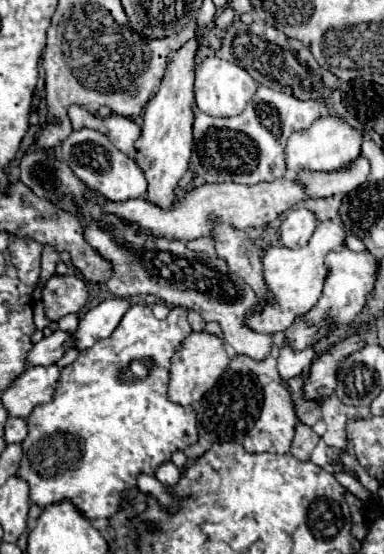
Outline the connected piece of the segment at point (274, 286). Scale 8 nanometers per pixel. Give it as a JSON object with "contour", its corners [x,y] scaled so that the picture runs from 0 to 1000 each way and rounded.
{"contour":[[[852,395],[826,406],[826,413],[799,442],[789,442],[779,449],[753,449],[737,442],[695,449],[685,460],[685,482],[690,482],[685,493],[690,493],[690,511],[711,525],[716,540],[711,540],[711,547],[680,547],[685,561],[680,561],[680,569],[659,569],[643,576],[648,590],[659,590],[664,597],[721,601],[721,597],[758,590],[773,572],[810,561],[826,551],[831,536],[841,532],[841,514],[857,496],[857,486],[841,471],[846,471],[852,457],[898,449],[904,424],[909,424],[909,417],[893,410],[893,403]]]}

